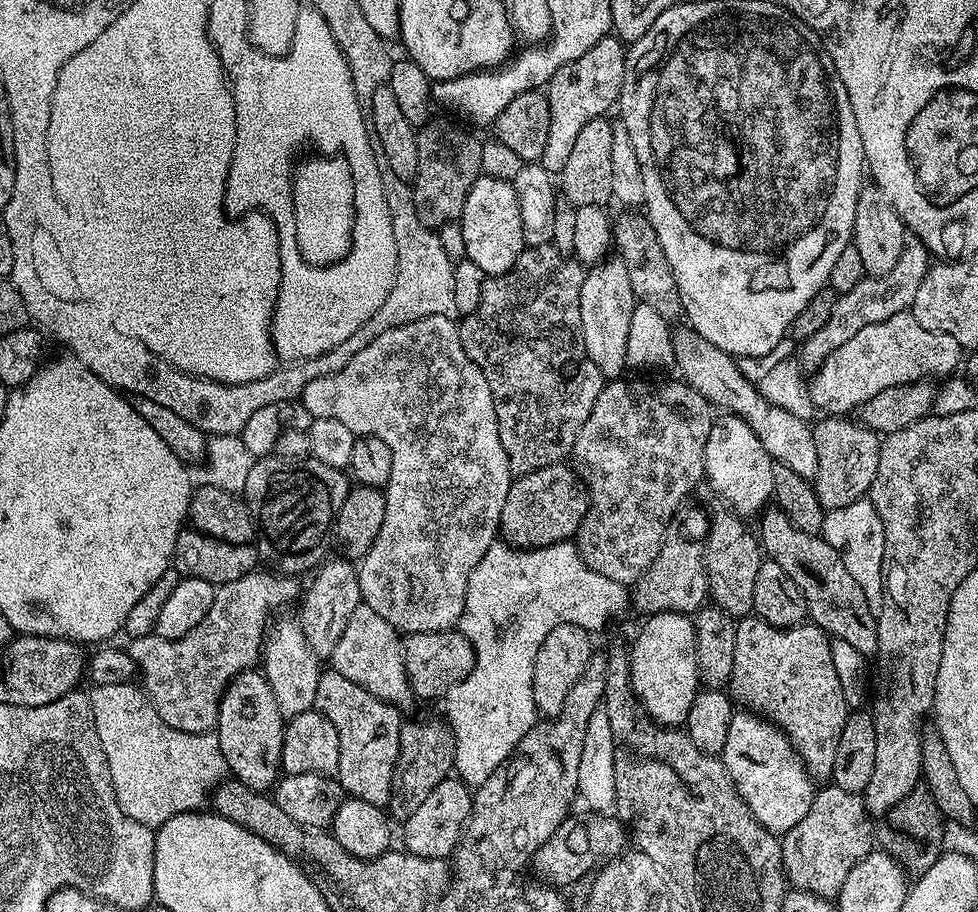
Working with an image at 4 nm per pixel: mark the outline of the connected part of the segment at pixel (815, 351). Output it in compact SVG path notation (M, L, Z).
M908 242L905 243L902 258L898 266L894 266L894 270L889 270L881 276L867 275L862 282L858 282L858 286L854 286L854 290L839 293L830 318L799 345L798 359L804 372L808 374L815 372L822 366L822 362L826 362L826 358L830 358L830 354L834 354L834 350L838 350L838 346L850 342L850 338L854 338L858 330L862 330L865 326L874 326L874 322L886 322L886 318L899 312L909 311L914 297L918 295L918 286L922 286L922 278L926 278L929 267L928 247L919 242Z

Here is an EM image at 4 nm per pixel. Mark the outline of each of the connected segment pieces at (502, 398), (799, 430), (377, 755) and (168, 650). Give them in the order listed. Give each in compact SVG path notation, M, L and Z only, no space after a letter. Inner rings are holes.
M553 243L525 247L524 252L518 254L518 262L514 262L506 274L485 279L478 310L459 321L466 354L470 354L482 374L486 374L486 382L490 382L498 434L513 477L561 463L571 453L574 438L578 438L578 430L582 430L582 422L590 418L590 410L594 410L594 402L598 402L598 394L604 389L606 378L598 366L590 368L587 356L582 356L580 299L585 271L585 265L560 253Z
M683 326L676 328L672 333L674 342L674 354L676 355L675 367L684 371L683 379L698 394L705 396L717 409L733 416L740 416L747 422L754 434L758 434L758 442L766 446L773 461L778 464L790 466L794 474L798 474L804 480L815 481L818 474L818 449L814 446L813 425L807 420L794 418L792 414L786 414L786 410L778 410L766 398L762 398L759 387L752 384L740 373L737 361L730 354L718 350L710 342L706 342L703 334L696 331L695 327Z
M324 670L318 678L315 711L330 718L334 730L338 730L338 770L335 775L345 793L353 800L384 808L394 795L396 763L400 760L401 709L374 698L374 694L362 690L358 682L350 682L350 678L342 678L342 674Z
M257 570L242 578L234 578L234 582L226 582L217 587L210 614L206 614L206 618L202 618L202 622L198 622L198 626L194 626L190 634L177 640L167 640L155 634L137 636L129 643L132 645L127 645L126 651L137 666L139 679L144 679L144 695L152 703L162 722L166 722L166 726L183 732L212 732L215 729L220 698L228 689L228 681L255 669L261 663L266 633L273 619L272 612L287 604L295 605L301 599L302 584L300 588L296 580L299 579L295 575L277 574L272 570Z

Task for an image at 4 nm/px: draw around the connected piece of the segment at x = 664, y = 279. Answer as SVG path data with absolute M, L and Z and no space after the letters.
M624 210L621 213L612 225L612 239L618 259L626 266L626 275L630 277L630 286L634 286L637 301L658 310L662 318L676 322L684 310L682 298L678 294L678 282L674 282L674 270L670 270L670 261L662 251L662 242L658 242L658 234L654 234L654 226L647 215L639 211Z

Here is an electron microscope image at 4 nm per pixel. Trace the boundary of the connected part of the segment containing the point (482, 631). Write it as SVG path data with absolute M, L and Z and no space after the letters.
M497 542L490 546L490 550L486 550L486 554L482 554L482 562L478 562L478 566L474 566L474 574L470 574L470 582L466 586L466 602L458 625L459 631L463 632L465 638L474 646L474 654L476 655L474 670L470 670L470 674L462 682L450 686L450 690L442 698L445 712L443 715L446 717L448 726L452 729L452 735L456 737L456 763L454 768L458 773L459 779L463 780L473 790L481 788L486 780L494 774L494 770L498 770L508 761L509 756L516 751L516 747L522 742L524 735L538 723L538 713L534 702L534 662L538 658L538 650L542 646L546 634L550 634L550 630L554 630L554 626L562 626L563 624L582 626L588 633L596 634L599 628L606 627L624 607L627 609L629 604L629 589L625 585L614 582L610 578L590 570L590 566L586 566L586 562L582 562L580 552L575 543L565 542L551 544L545 548L525 550L513 548L510 544Z

